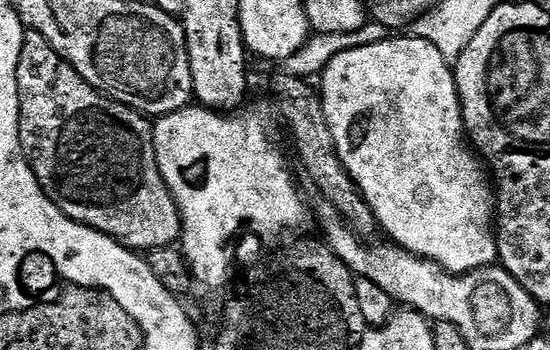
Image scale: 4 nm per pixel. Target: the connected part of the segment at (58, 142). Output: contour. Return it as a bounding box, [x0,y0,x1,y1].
[16,29,182,253]

